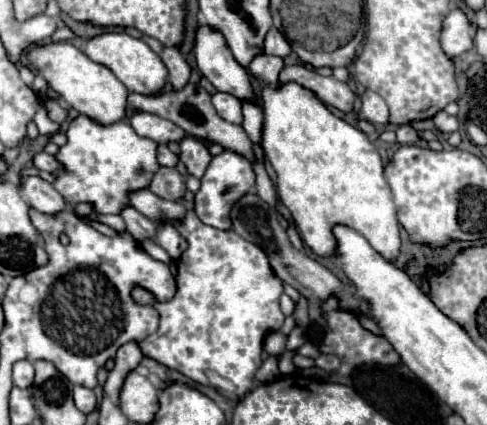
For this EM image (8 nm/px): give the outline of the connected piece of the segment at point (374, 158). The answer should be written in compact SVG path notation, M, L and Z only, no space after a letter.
M289 82L281 88L265 86L261 94L261 102L263 102L263 112L265 112L263 150L277 172L277 192L281 196L281 202L291 210L303 244L309 246L317 256L335 258L337 240L333 236L333 226L343 224L347 228L353 228L361 236L365 236L367 242L385 260L395 264L399 256L399 248L401 248L399 222L395 214L397 210L391 196L391 188L383 174L381 156L375 150L375 146L369 142L367 134L347 124L345 120L333 116L315 98L313 92L305 90L303 86L295 82Z

